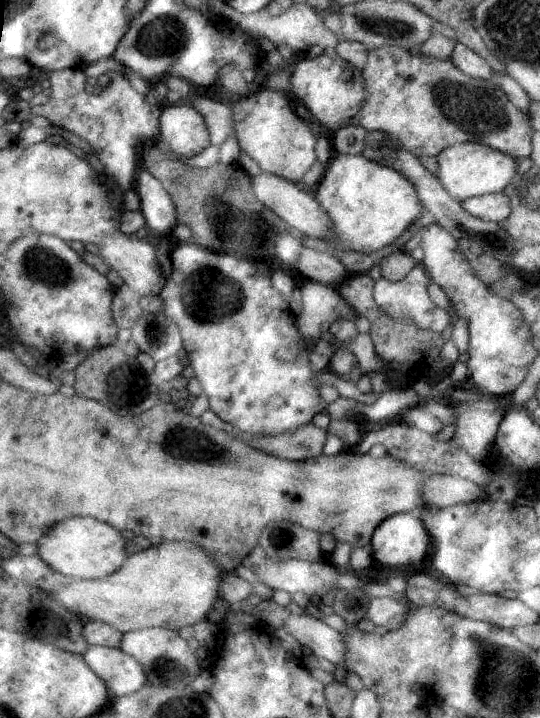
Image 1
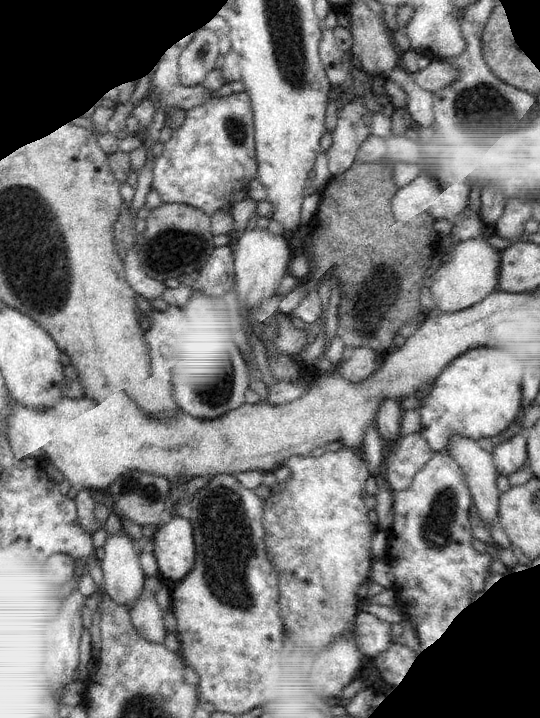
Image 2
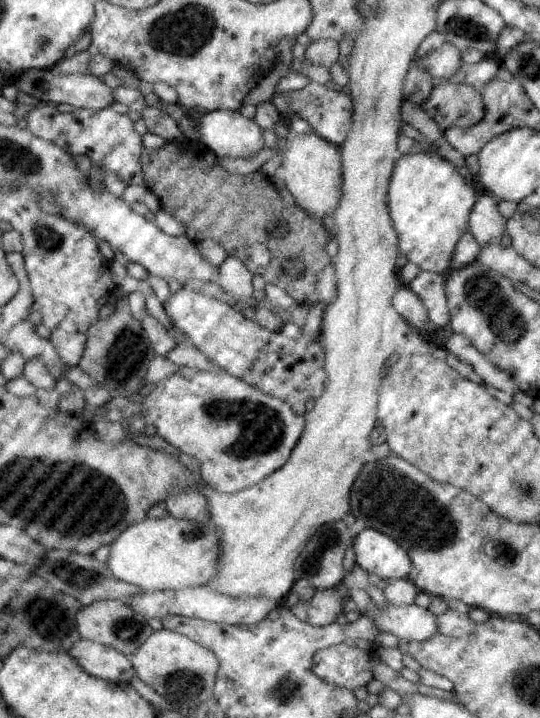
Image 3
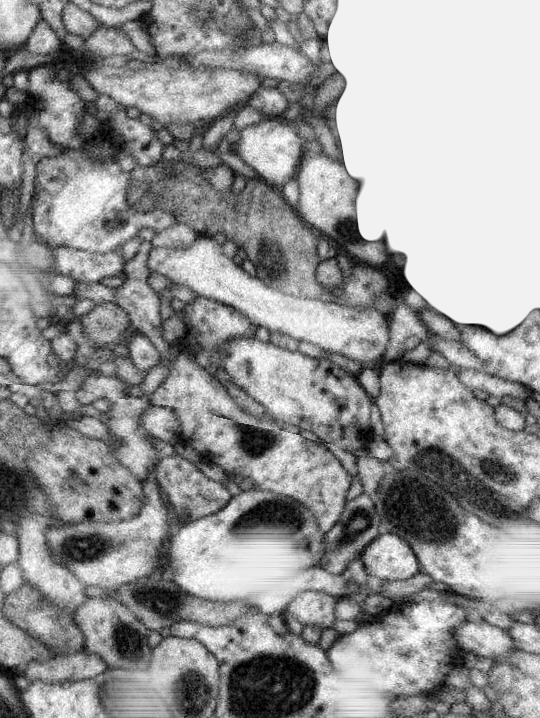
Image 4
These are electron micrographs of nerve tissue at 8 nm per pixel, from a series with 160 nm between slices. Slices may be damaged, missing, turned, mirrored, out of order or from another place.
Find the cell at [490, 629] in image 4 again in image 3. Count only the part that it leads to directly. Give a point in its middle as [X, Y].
[414, 623]

